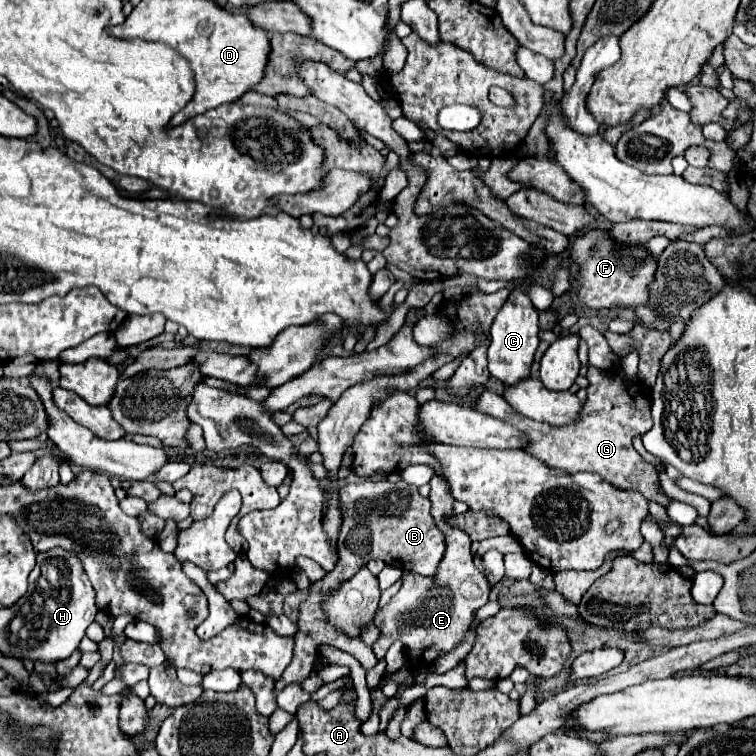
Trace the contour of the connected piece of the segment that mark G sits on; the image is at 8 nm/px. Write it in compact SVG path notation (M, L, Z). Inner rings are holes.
M590 368L586 378L590 380L588 396L582 406L580 418L574 424L566 426L552 426L542 424L536 420L530 420L518 412L498 394L494 394L488 388L482 388L482 392L476 398L476 408L482 410L488 416L500 418L518 430L526 434L526 448L524 452L530 452L530 456L542 460L550 468L558 468L564 472L596 472L604 480L610 480L618 488L632 488L636 492L642 492L642 496L660 502L666 506L666 498L658 494L658 474L652 464L648 464L632 446L632 438L638 434L646 434L652 428L650 418L650 402L644 396L644 388L640 382L630 382L624 378L620 370L606 370L604 374L598 368Z

